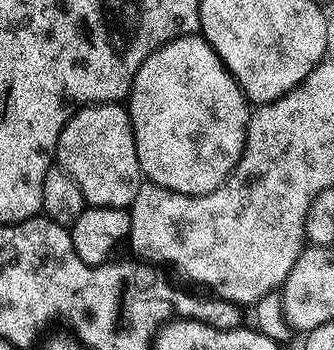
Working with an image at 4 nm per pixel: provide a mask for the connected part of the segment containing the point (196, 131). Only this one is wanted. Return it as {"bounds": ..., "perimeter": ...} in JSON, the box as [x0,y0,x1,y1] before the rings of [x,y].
{"bounds":[126,35,250,197],"perimeter":[[[203,35],[175,37],[161,49],[155,49],[142,67],[138,67],[138,75],[134,75],[126,108],[132,121],[141,174],[151,184],[160,185],[171,193],[201,197],[214,191],[231,175],[244,150],[250,102]]]}

